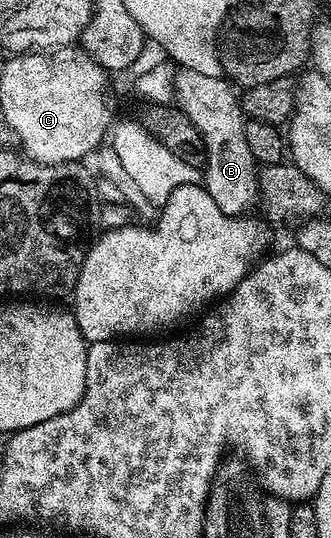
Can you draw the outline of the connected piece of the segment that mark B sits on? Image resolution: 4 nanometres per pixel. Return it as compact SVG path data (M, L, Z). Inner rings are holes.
M181 68L174 74L174 98L178 108L190 120L190 124L194 124L204 141L206 160L202 185L210 196L214 196L214 204L218 204L222 212L244 216L258 202L258 164L254 156L250 156L250 147L246 145L246 115L235 92L223 77L211 78Z

